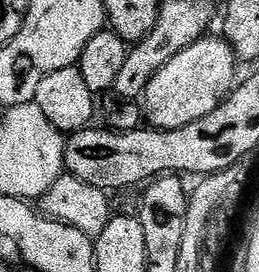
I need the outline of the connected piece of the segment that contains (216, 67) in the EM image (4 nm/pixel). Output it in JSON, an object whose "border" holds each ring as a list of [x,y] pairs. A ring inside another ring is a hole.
{"border":[[[208,34],[203,39],[185,46],[181,54],[169,58],[149,82],[141,97],[142,115],[152,128],[161,130],[181,130],[205,114],[213,114],[217,106],[227,99],[237,87],[235,64],[237,57],[226,39]]]}

